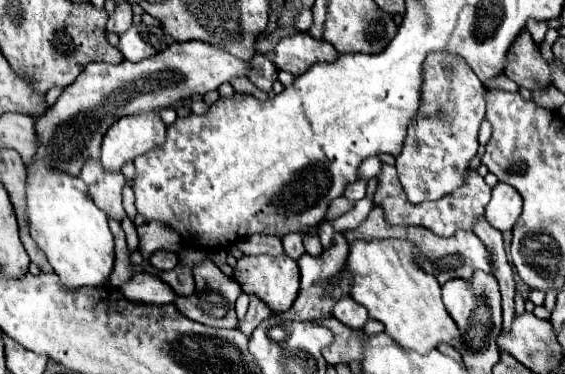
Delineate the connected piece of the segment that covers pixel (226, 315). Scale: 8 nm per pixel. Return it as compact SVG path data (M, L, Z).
M209 258L199 262L197 266L193 266L193 276L195 276L195 282L197 282L195 294L193 296L177 296L175 306L179 308L179 312L183 312L187 318L201 322L205 326L237 328L239 320L235 316L235 300L241 294L239 284L235 284L233 278L225 276Z

